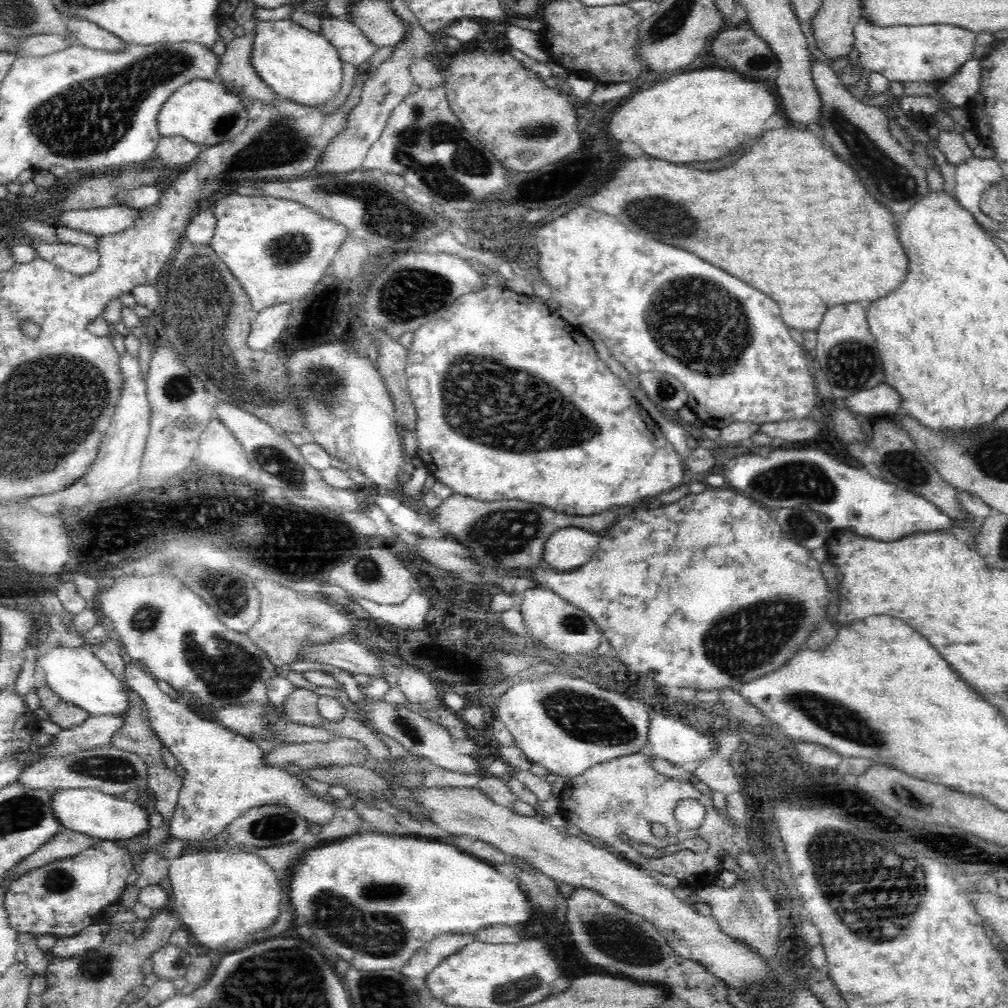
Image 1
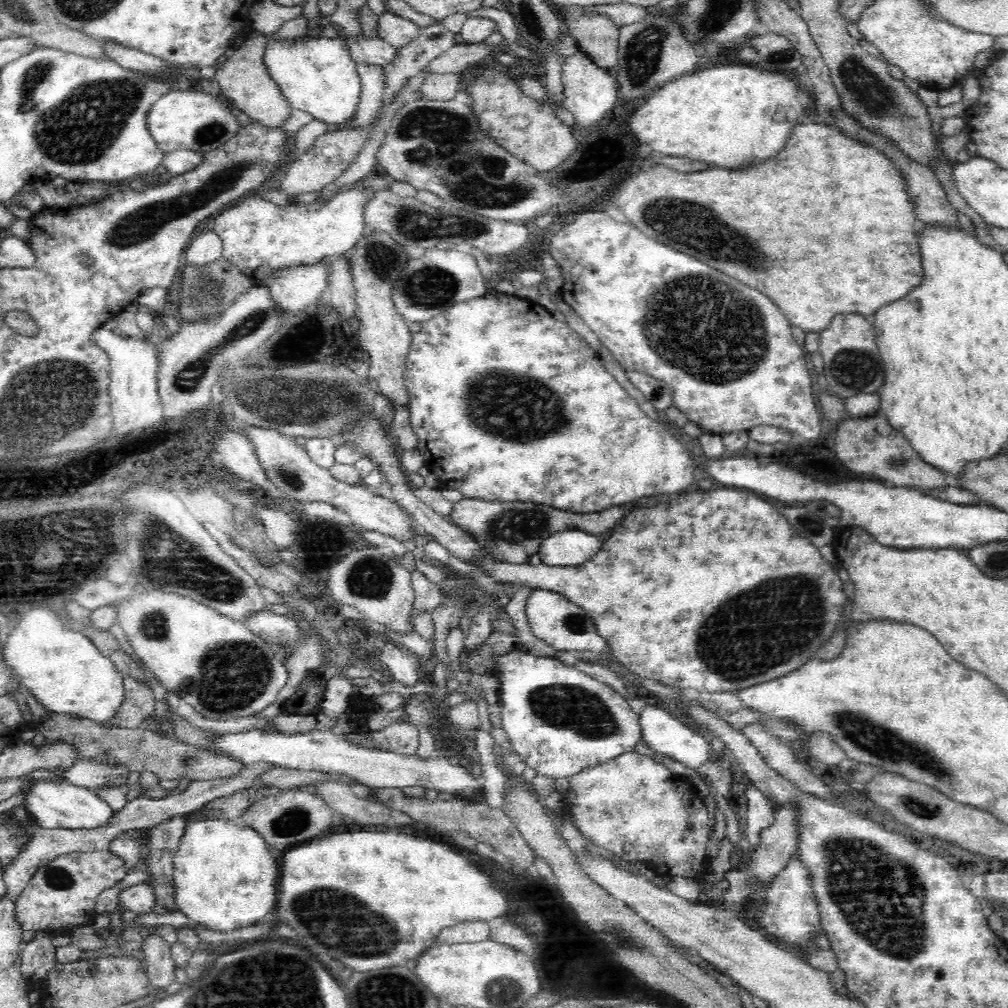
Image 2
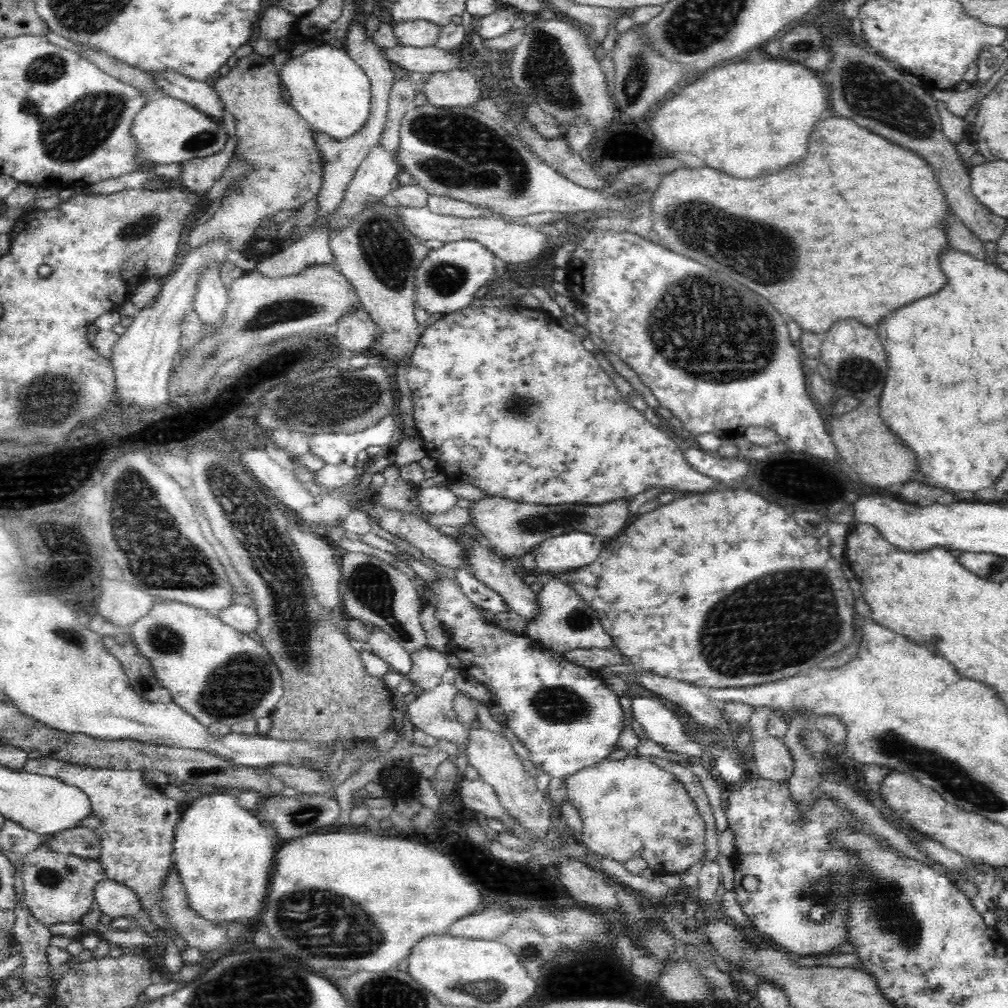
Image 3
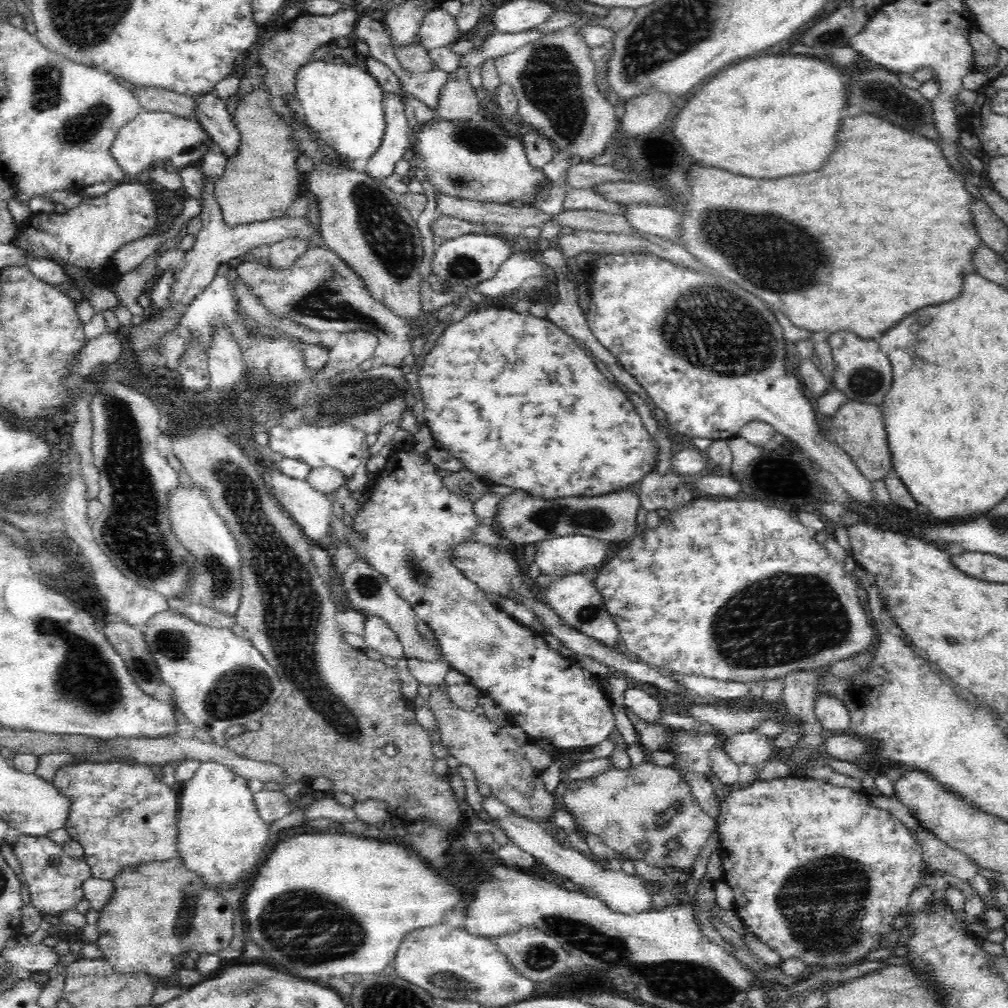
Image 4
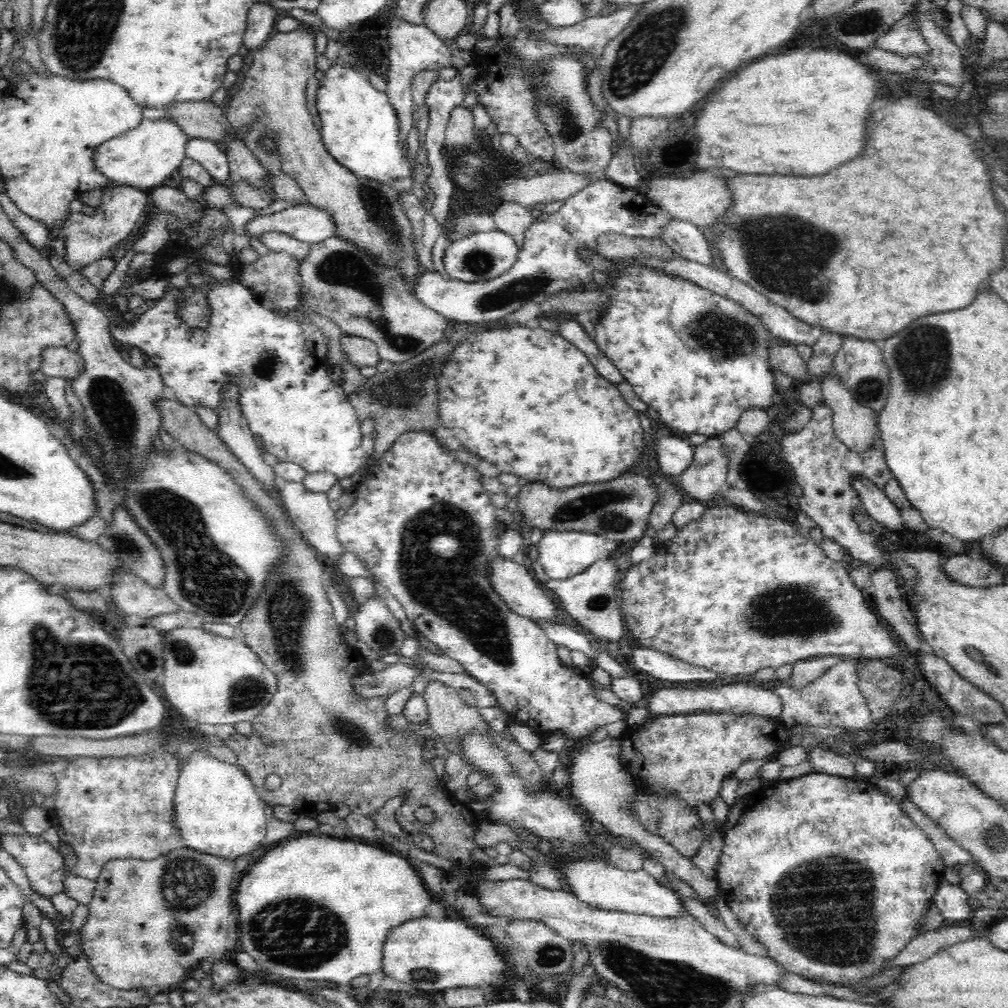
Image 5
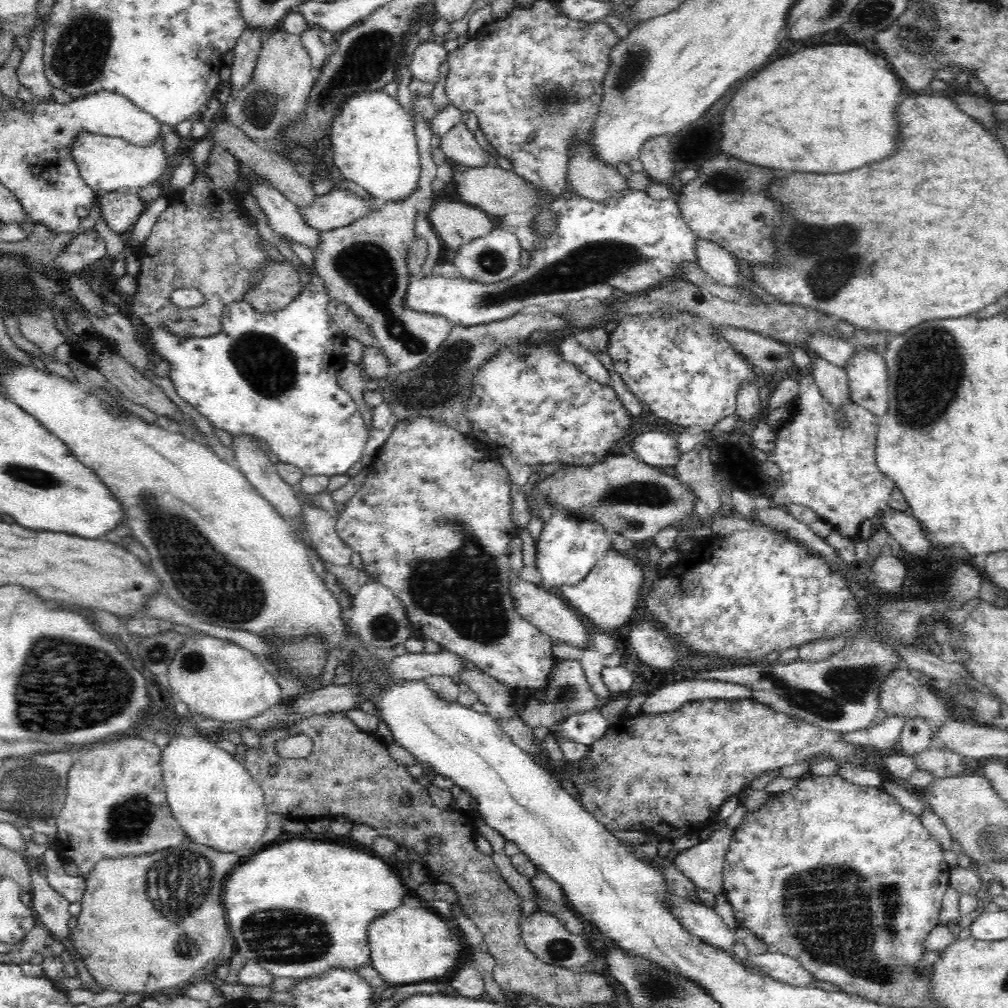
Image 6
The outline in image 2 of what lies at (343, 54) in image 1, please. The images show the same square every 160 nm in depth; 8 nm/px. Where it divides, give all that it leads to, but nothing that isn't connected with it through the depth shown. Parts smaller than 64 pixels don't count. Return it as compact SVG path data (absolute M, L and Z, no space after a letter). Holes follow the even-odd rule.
M342 35L349 47L353 63L368 63L380 66L392 64L399 58L399 49L382 38L346 37Z

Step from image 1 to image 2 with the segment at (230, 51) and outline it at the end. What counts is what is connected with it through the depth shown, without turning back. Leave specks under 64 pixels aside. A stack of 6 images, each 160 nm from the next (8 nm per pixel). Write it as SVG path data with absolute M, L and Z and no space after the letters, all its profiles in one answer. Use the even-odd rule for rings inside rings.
M251 34L242 42L234 55L215 71L215 80L229 104L248 115L250 122L259 122L266 128L280 128L290 118L292 107L272 80L264 63L267 41L261 34Z

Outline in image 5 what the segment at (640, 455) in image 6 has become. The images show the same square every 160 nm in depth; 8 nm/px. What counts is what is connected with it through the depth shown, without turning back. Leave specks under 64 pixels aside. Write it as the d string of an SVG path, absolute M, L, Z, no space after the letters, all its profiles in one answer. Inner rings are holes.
M658 436L655 438L653 454L663 473L679 476L690 466L694 451L688 440L680 440L672 436Z

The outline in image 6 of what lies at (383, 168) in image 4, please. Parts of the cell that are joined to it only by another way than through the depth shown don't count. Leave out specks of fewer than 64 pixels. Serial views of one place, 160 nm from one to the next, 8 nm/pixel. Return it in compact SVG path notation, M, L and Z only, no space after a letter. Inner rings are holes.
M430 39L420 44L407 66L412 80L420 80L432 85L440 80L440 65L448 60L448 52L438 39Z

